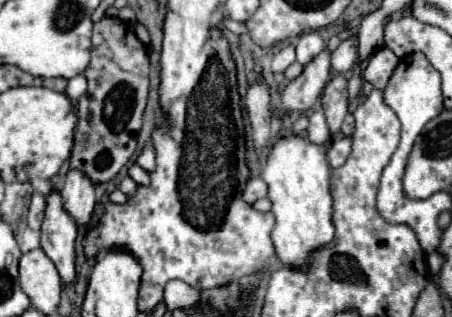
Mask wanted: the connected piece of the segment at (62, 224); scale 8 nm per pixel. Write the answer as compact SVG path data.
M51 189L45 197L45 221L41 229L41 249L55 263L63 283L75 279L75 237L77 223L65 211L61 193Z

